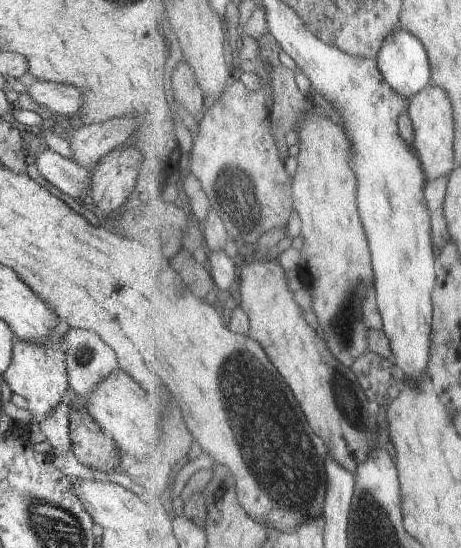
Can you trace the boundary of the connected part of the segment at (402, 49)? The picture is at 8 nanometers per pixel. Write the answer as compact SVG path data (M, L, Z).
M402 27L388 36L382 52L378 54L378 62L390 84L404 96L416 97L416 94L420 94L422 90L426 90L428 86L432 85L434 66L432 66L426 44L416 34L410 34Z

